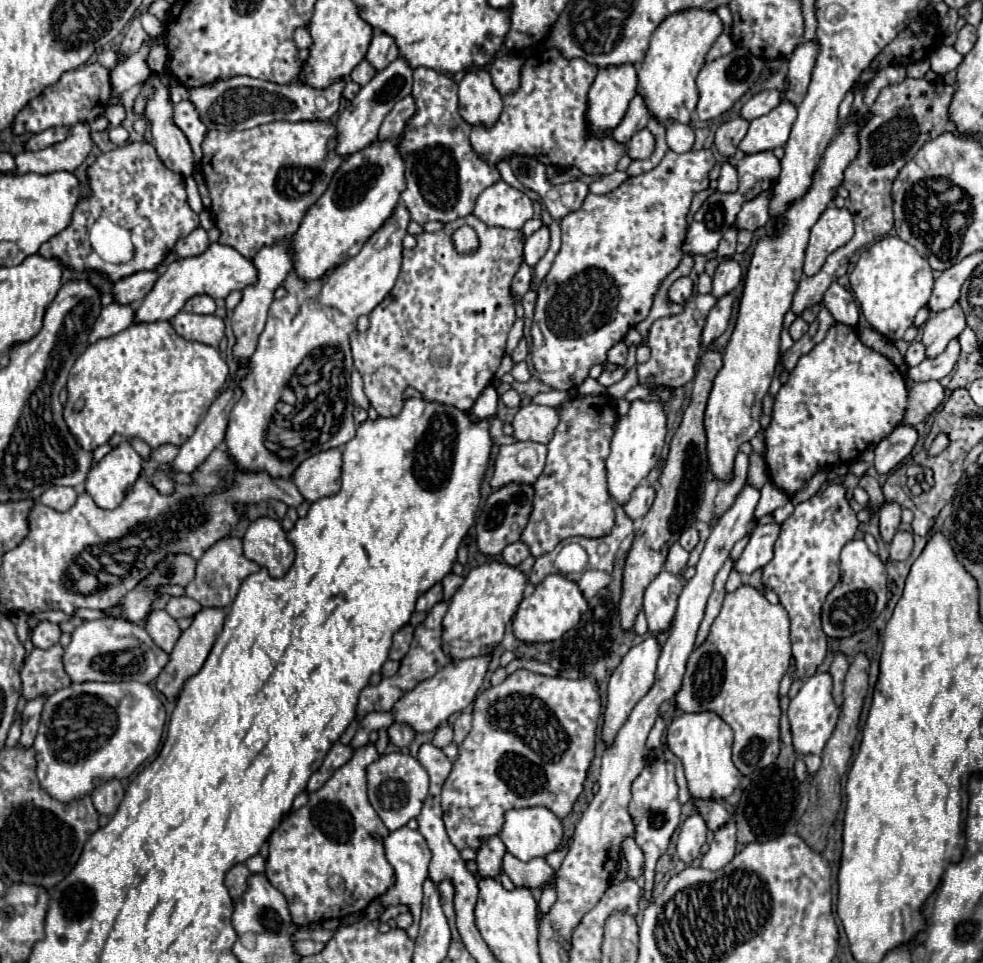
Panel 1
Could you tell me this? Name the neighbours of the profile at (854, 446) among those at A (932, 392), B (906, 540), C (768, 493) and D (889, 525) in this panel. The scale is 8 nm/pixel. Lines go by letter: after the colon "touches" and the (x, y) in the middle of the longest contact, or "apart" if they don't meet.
A: touches (907, 399)
B: apart
C: touches (779, 488)
D: apart

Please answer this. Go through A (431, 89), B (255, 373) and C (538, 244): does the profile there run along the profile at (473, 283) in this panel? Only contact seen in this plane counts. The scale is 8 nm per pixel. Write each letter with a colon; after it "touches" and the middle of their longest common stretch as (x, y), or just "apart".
A: touches (459, 218)
B: touches (392, 287)
C: touches (522, 250)

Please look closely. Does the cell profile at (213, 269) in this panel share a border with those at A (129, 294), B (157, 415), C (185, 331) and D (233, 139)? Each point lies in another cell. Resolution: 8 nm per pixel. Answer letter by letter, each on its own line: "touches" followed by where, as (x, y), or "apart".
A: touches (149, 290)
B: touches (152, 321)
C: touches (176, 314)
D: touches (236, 250)

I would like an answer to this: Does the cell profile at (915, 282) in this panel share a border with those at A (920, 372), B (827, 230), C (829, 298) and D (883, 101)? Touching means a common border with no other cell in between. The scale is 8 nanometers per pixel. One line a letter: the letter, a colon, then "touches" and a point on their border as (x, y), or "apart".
A: apart
B: apart
C: touches (855, 300)
D: touches (876, 239)

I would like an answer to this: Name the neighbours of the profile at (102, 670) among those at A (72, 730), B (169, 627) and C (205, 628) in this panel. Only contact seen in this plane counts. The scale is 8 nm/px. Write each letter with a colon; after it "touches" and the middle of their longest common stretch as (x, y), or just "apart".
A: touches (113, 681)
B: touches (153, 640)
C: touches (162, 669)

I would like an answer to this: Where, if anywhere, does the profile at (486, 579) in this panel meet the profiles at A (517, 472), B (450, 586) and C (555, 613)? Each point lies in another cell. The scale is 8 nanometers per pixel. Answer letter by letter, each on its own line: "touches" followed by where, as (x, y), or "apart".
A: apart
B: touches (457, 588)
C: touches (516, 609)

